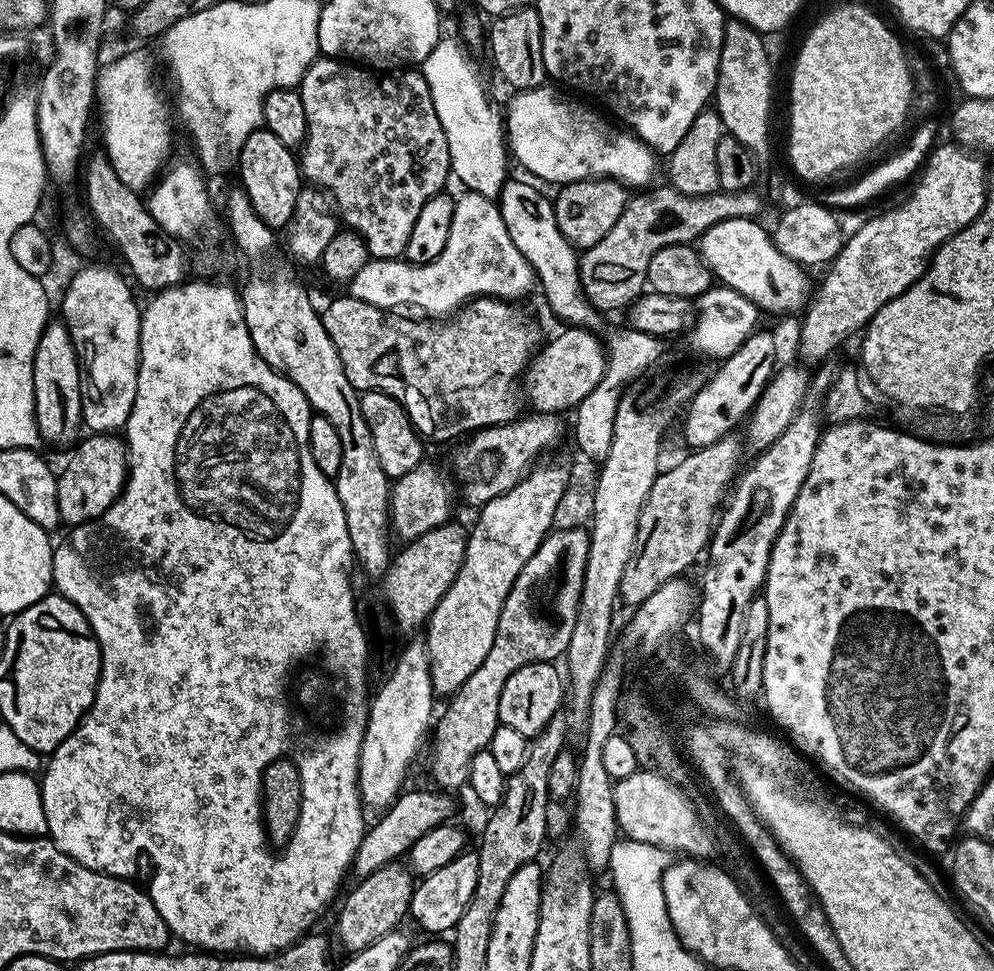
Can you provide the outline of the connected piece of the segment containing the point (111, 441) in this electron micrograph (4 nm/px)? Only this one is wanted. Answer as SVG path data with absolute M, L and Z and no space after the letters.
M88 434L71 449L72 457L56 481L58 510L65 525L96 520L116 501L128 480L128 446L116 434Z

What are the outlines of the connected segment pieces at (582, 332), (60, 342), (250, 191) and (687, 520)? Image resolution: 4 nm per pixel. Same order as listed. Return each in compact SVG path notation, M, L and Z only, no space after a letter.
M587 328L563 329L552 341L545 343L540 351L532 357L522 376L522 392L528 395L536 412L564 414L564 411L575 409L600 384L604 377L606 353L603 343L595 340L593 333Z
M51 319L38 338L38 350L34 350L34 414L45 445L68 450L81 439L84 415L80 390L80 364L69 330L61 319Z
M261 126L254 134L250 134L250 138L246 138L238 157L239 168L239 187L250 198L250 206L254 206L258 218L262 218L262 222L266 222L266 226L273 230L287 229L294 214L294 202L302 187L300 165L293 149L278 142L272 132Z
M739 431L727 432L718 438L718 442L687 454L689 456L678 461L673 468L665 467L654 486L650 486L650 494L638 518L636 549L626 566L626 574L622 574L621 605L642 603L658 590L658 586L683 577L687 573L684 571L699 556L701 559L712 539L712 529L721 511L726 489L737 479L740 459L746 456L746 440Z

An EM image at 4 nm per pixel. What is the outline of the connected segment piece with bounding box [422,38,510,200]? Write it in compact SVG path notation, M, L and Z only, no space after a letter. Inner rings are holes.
M441 38L424 59L424 80L434 98L434 110L450 150L451 175L465 185L467 191L482 194L487 200L499 197L504 181L509 179L510 153L506 147L506 128L502 116L492 109L484 80L471 60L469 49L459 39ZM457 40L457 41L456 41Z

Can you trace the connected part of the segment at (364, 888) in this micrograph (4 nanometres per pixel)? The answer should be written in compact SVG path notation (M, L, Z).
M393 862L374 870L374 874L363 877L352 888L352 893L344 900L340 908L340 917L336 920L336 932L340 935L340 944L345 953L361 952L366 946L378 942L382 934L390 934L401 927L400 924L409 915L408 904L412 900L414 879L403 868L403 863Z

